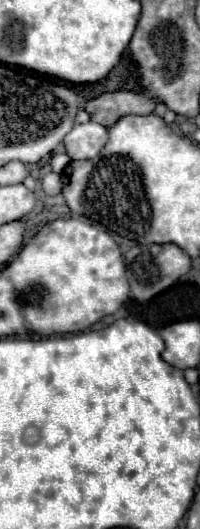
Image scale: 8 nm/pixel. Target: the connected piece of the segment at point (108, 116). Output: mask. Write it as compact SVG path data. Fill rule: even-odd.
M116 90L100 94L86 104L86 112L90 118L102 126L116 124L122 116L128 114L152 114L156 108L156 100L146 92L130 92Z

